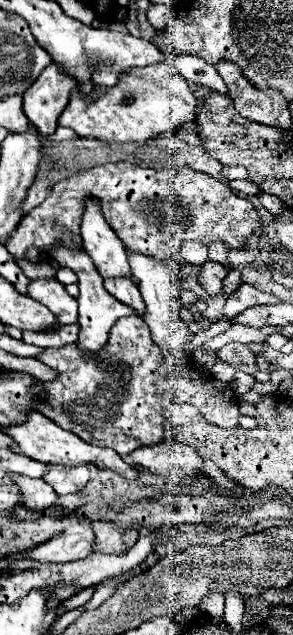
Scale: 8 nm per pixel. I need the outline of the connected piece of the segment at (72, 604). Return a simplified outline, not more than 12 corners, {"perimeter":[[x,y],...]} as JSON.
{"perimeter":[[104,582],[84,589],[65,601],[59,614],[86,604],[92,598],[97,587]]}

